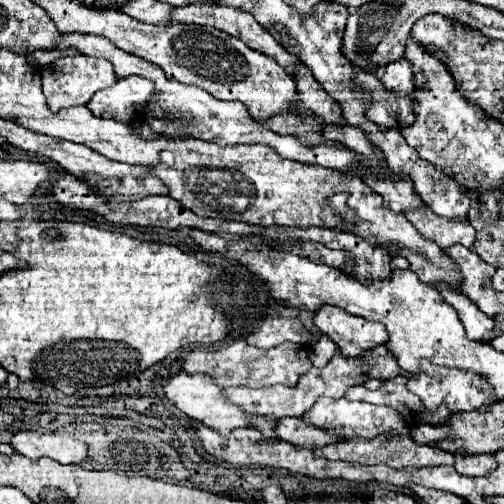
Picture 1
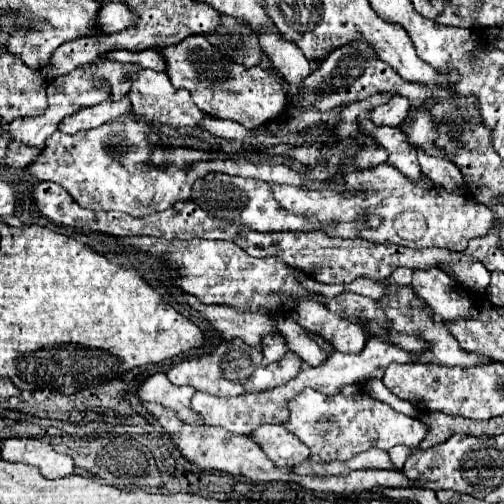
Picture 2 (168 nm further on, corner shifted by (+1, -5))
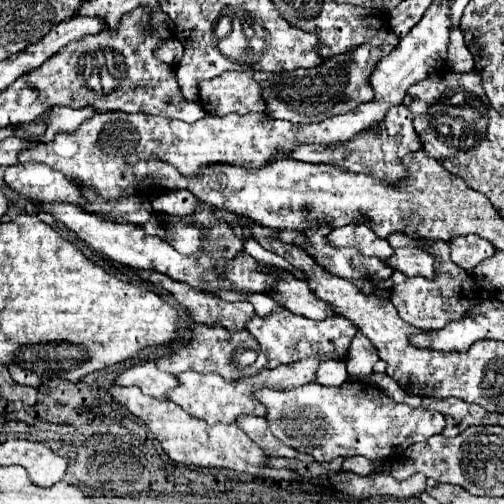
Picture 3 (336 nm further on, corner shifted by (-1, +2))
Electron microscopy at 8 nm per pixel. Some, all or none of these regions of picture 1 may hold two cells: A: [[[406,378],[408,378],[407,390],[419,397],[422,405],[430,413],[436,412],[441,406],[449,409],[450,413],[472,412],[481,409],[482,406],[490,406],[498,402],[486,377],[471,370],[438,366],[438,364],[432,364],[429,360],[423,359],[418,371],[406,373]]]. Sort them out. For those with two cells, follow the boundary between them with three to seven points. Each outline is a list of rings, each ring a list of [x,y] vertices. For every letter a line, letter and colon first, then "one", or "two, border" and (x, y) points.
A: one

